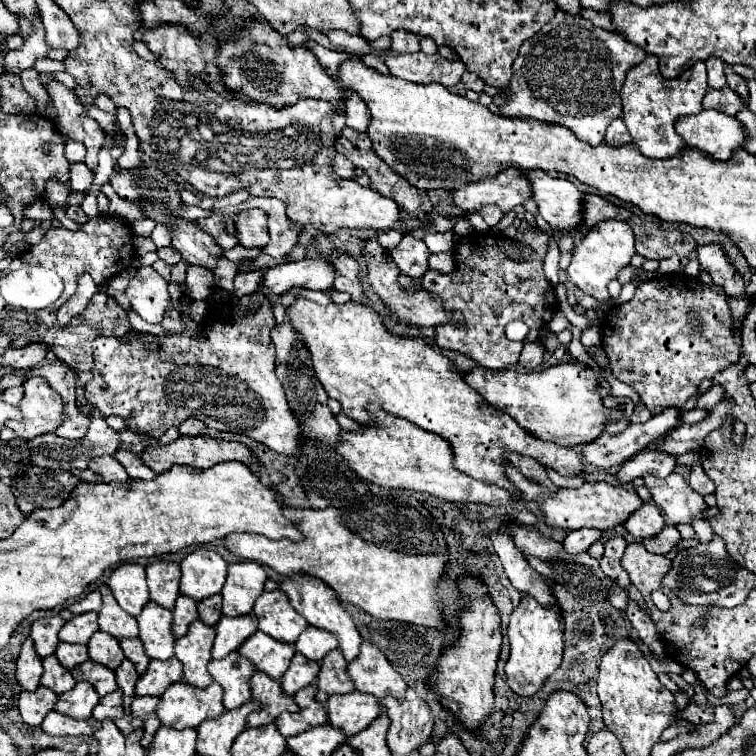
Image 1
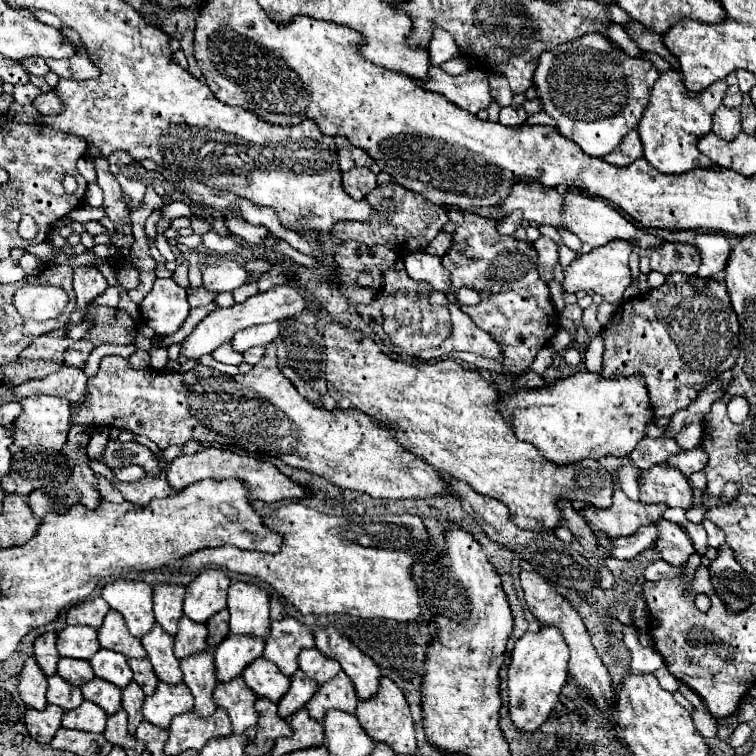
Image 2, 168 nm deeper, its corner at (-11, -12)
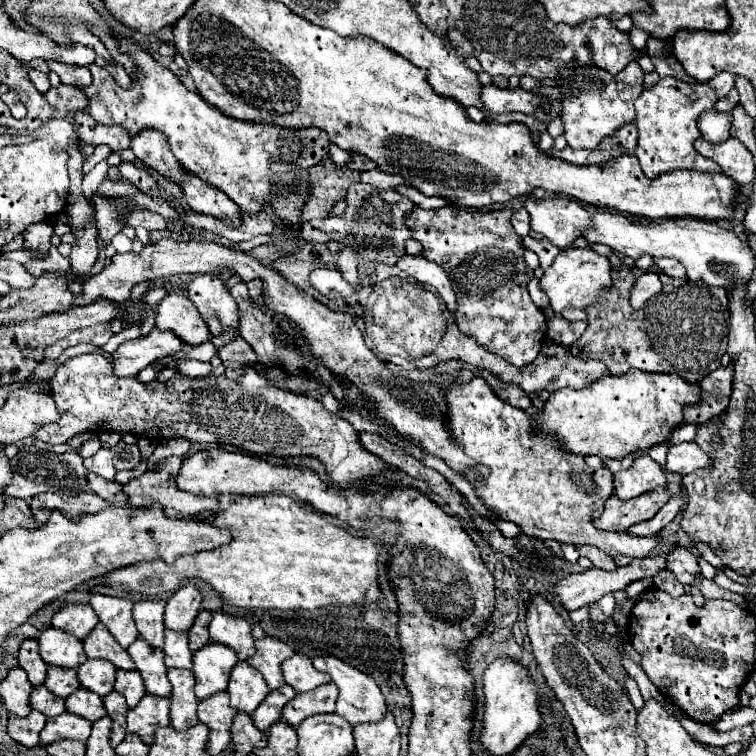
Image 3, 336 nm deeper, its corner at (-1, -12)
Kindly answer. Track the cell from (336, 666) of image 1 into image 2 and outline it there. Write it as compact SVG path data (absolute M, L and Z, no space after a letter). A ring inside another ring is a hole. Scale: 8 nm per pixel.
M340 672L338 676L334 676L326 684L322 684L304 708L308 710L310 718L320 722L322 716L330 708L336 708L342 712L354 712L356 704L358 704L356 690L352 688L352 682L348 680L348 676L344 676L344 672Z

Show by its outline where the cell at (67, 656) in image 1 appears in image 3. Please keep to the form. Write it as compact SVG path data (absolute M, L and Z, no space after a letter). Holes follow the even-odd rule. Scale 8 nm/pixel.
M48 666L48 676L46 676L44 686L46 686L50 692L54 692L56 696L66 698L66 696L70 696L74 690L80 688L80 682L78 682L76 670L58 668L58 666Z

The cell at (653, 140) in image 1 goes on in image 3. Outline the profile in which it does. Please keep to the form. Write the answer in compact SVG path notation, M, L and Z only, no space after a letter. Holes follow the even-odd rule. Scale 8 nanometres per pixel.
M664 78L652 88L644 88L636 100L636 126L638 126L638 148L636 158L640 160L642 172L648 178L656 178L664 172L672 170L702 170L716 172L718 164L700 156L694 150L694 140L700 138L700 130L696 126L698 116L704 110L710 110L718 100L714 88L710 84L698 82L682 82L676 78Z

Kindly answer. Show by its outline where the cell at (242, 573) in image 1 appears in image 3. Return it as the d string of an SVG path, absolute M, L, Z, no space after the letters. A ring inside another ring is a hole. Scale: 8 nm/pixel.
M212 612L210 638L212 642L234 648L240 660L246 660L248 656L254 654L252 624L242 616L232 616L226 612Z

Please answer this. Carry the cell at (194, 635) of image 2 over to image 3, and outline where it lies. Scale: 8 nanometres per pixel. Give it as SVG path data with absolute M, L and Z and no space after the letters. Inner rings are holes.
M166 630L164 634L164 662L168 668L192 668L192 650L188 648L188 634Z

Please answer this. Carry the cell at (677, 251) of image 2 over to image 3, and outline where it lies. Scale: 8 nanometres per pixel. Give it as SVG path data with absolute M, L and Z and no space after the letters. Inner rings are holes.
M654 258L654 262L656 262L656 266L658 266L662 272L666 272L666 274L672 276L672 278L682 278L682 276L686 276L686 268L684 268L678 260L674 260L674 258Z

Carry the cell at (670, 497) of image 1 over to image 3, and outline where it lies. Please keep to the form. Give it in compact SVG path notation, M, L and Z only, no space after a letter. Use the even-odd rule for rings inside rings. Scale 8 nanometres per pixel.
M640 454L632 468L614 474L614 490L622 500L630 500L642 496L644 492L666 488L666 474L658 462L654 462L648 454Z

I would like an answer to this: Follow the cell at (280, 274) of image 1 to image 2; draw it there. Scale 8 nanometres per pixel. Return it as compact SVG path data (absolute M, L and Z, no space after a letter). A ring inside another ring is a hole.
M286 282L282 286L270 288L264 294L256 294L242 304L234 304L232 308L216 308L214 312L210 312L204 320L200 320L196 324L192 334L186 340L180 342L180 354L186 356L188 360L200 360L200 356L212 354L220 344L228 342L234 332L244 330L244 328L254 326L254 324L276 322L276 320L284 320L284 318L290 318L290 316L298 316L304 308L306 308L306 300L302 298L300 288L294 282Z

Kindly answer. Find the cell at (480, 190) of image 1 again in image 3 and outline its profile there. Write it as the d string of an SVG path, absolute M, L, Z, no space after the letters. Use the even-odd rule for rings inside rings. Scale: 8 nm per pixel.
M528 198L524 208L530 214L532 230L550 238L550 242L560 248L572 246L582 230L590 226L590 214L570 198Z

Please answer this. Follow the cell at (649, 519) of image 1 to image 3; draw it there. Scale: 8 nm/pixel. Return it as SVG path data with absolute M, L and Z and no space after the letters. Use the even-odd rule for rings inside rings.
M680 544L672 546L670 552L666 554L666 568L668 568L668 570L678 578L678 582L682 582L684 586L686 586L686 584L692 584L694 578L700 574L696 556L694 556L688 548L684 548L684 546L680 546Z

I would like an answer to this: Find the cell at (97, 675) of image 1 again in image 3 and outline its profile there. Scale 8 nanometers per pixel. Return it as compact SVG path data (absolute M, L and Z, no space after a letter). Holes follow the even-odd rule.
M78 688L74 694L70 694L66 698L66 708L68 708L68 712L84 716L90 722L96 722L102 716L106 716L102 698L96 692L88 692L86 688Z

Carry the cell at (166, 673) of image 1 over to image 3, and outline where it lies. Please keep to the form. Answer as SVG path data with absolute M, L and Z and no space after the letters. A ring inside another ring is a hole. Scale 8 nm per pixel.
M146 694L138 702L138 706L128 712L128 732L138 734L146 744L154 740L156 728L168 724L170 724L170 698Z

